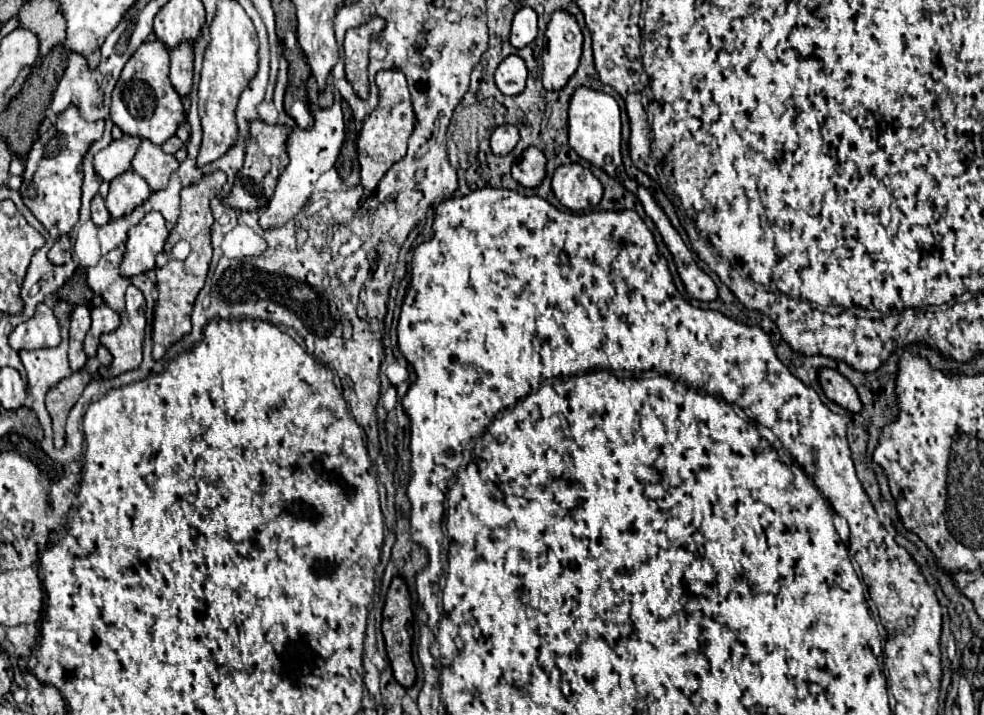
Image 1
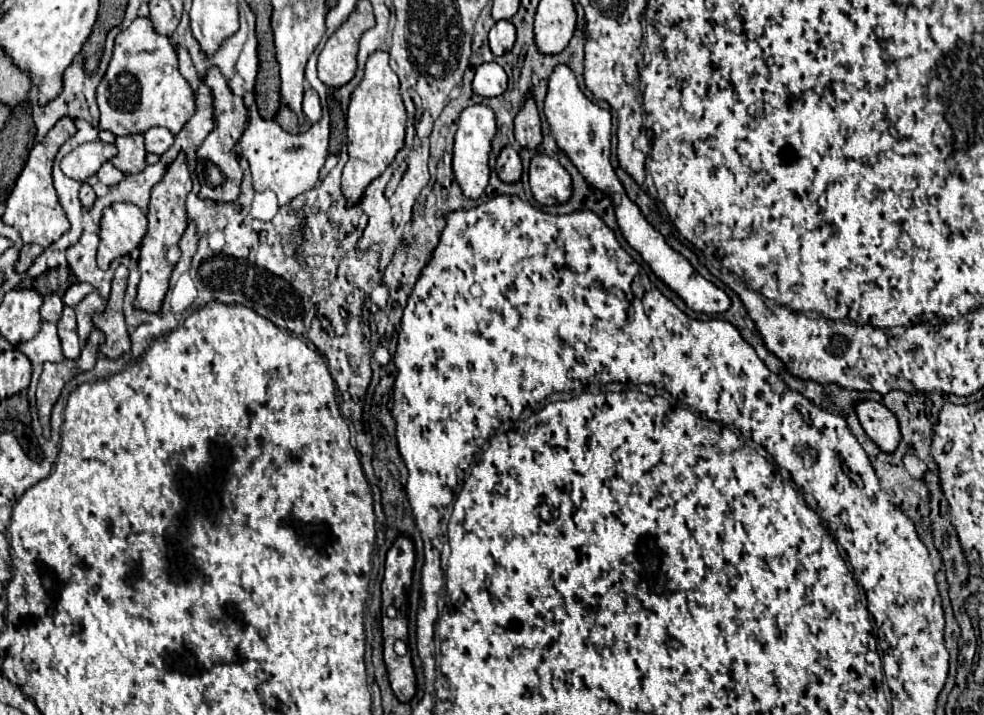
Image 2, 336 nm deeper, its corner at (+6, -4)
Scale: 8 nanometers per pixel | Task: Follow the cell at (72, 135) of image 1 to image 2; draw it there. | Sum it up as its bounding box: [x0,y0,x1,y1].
[3,117,75,273]

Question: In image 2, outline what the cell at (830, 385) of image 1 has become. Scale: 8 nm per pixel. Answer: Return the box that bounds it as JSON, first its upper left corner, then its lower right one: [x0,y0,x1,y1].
[857,401,899,453]

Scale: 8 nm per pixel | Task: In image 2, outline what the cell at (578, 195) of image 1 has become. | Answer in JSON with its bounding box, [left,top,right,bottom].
[529,153,571,205]

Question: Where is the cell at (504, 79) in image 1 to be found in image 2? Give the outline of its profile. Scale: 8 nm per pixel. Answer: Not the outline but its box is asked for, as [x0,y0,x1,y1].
[473,63,507,97]

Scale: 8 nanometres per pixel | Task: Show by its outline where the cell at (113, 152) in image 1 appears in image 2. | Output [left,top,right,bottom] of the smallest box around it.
[61,141,117,183]

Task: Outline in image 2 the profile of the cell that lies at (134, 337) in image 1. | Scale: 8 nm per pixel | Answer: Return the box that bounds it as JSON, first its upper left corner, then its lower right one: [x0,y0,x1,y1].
[93,265,131,359]

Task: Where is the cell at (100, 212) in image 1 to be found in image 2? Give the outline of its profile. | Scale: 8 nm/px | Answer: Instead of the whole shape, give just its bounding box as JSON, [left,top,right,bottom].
[79,183,95,209]

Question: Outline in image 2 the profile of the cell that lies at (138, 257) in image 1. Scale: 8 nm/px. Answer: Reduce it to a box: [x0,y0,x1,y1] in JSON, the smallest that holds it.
[97,203,147,269]

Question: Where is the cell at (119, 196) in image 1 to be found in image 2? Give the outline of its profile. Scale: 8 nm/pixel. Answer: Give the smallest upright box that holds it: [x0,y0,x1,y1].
[97,161,125,187]

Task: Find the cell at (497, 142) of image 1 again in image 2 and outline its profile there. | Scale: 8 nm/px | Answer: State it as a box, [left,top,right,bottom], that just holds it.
[453,103,497,199]

